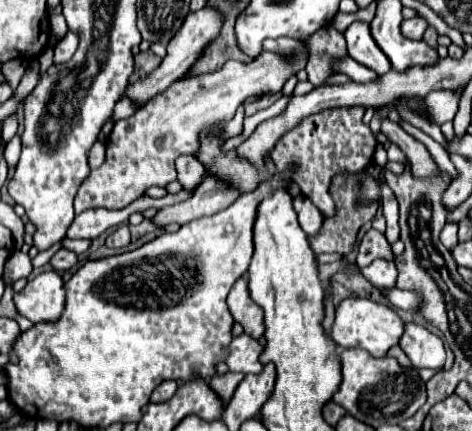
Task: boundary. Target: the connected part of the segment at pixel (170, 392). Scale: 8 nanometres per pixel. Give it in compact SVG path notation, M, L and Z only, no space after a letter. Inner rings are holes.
M166 380L166 382L162 382L154 392L152 392L152 402L166 402L166 400L170 400L172 396L174 396L174 392L178 390L178 384L174 382L174 380Z

